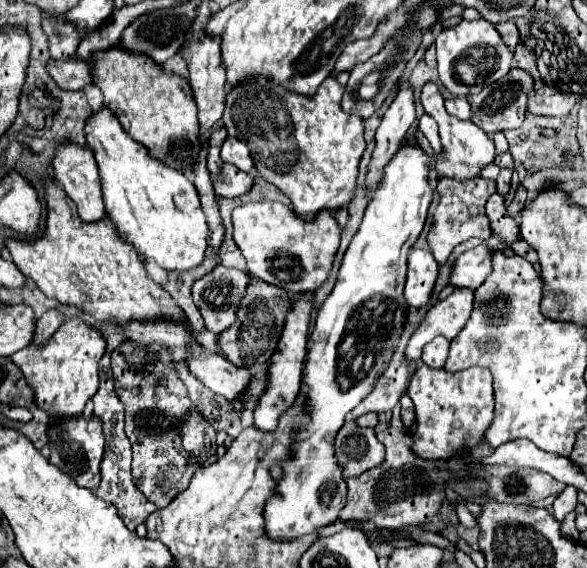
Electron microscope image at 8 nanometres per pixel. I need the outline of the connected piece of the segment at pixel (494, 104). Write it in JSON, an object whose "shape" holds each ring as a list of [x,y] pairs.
{"shape":[[[510,69],[510,73],[488,87],[484,87],[478,95],[468,97],[472,105],[472,123],[480,125],[486,133],[506,131],[506,129],[518,129],[528,113],[528,95],[534,89],[534,79],[530,73],[522,69]]]}

